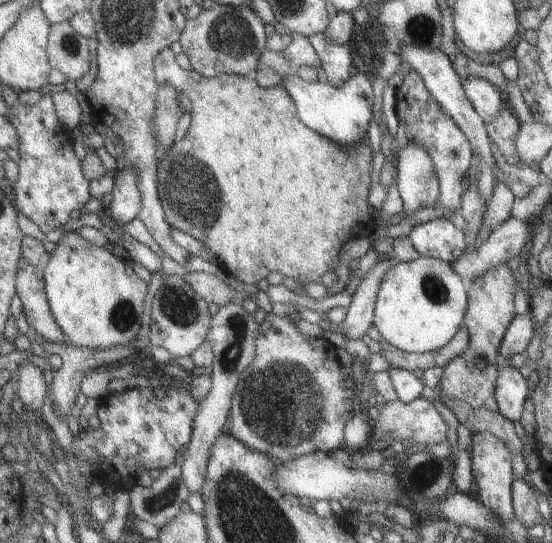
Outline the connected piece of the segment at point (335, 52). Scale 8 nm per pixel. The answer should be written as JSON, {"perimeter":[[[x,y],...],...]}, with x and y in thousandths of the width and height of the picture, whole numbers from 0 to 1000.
{"perimeter":[[[585,59],[565,66],[558,76],[572,94],[580,123],[592,136],[592,155],[616,160],[639,133],[632,85],[596,81]]]}

